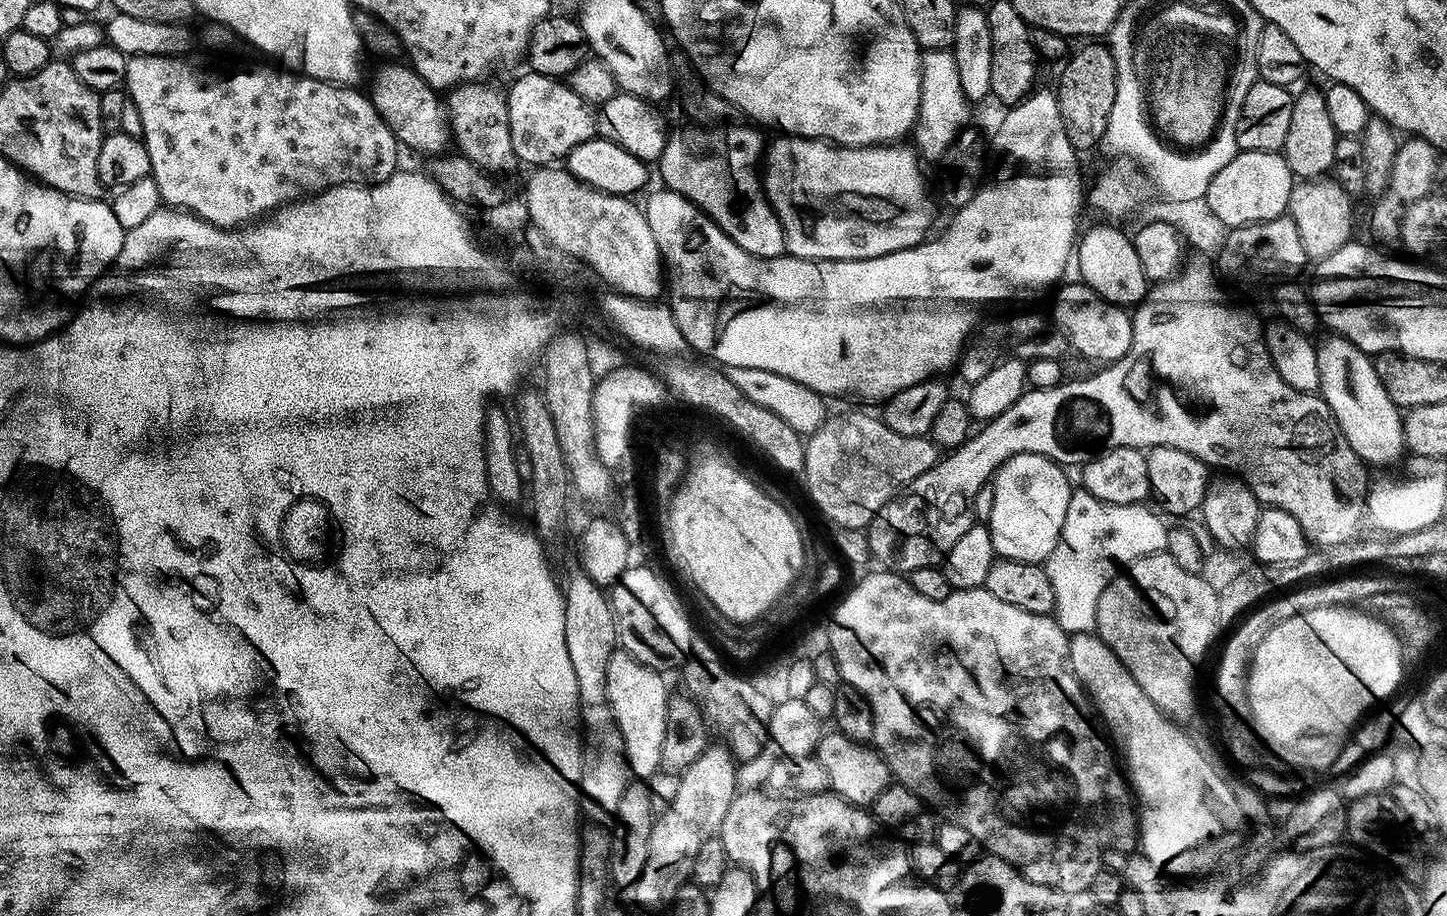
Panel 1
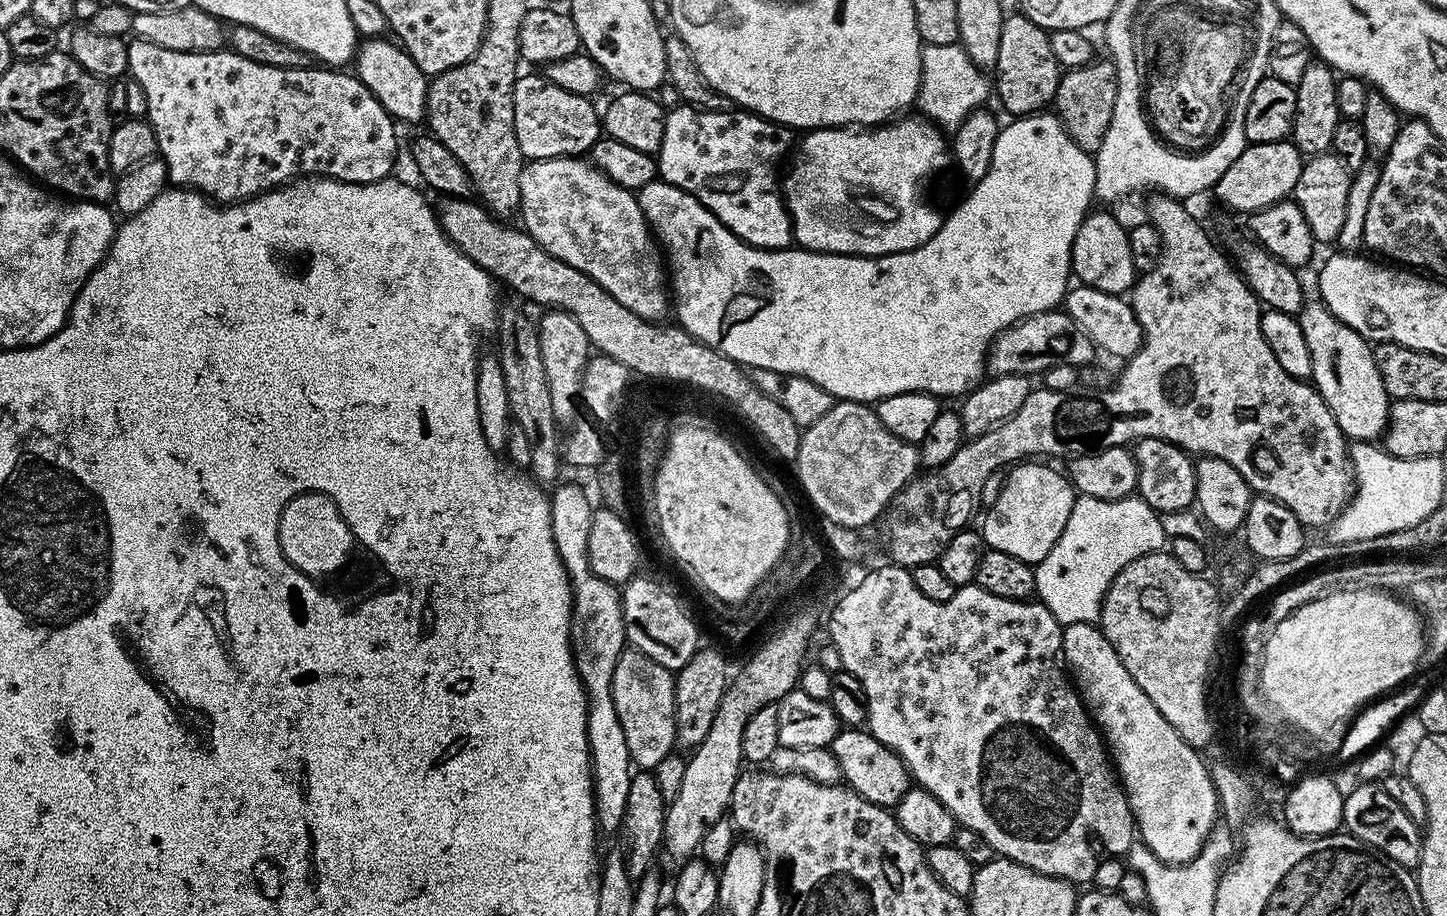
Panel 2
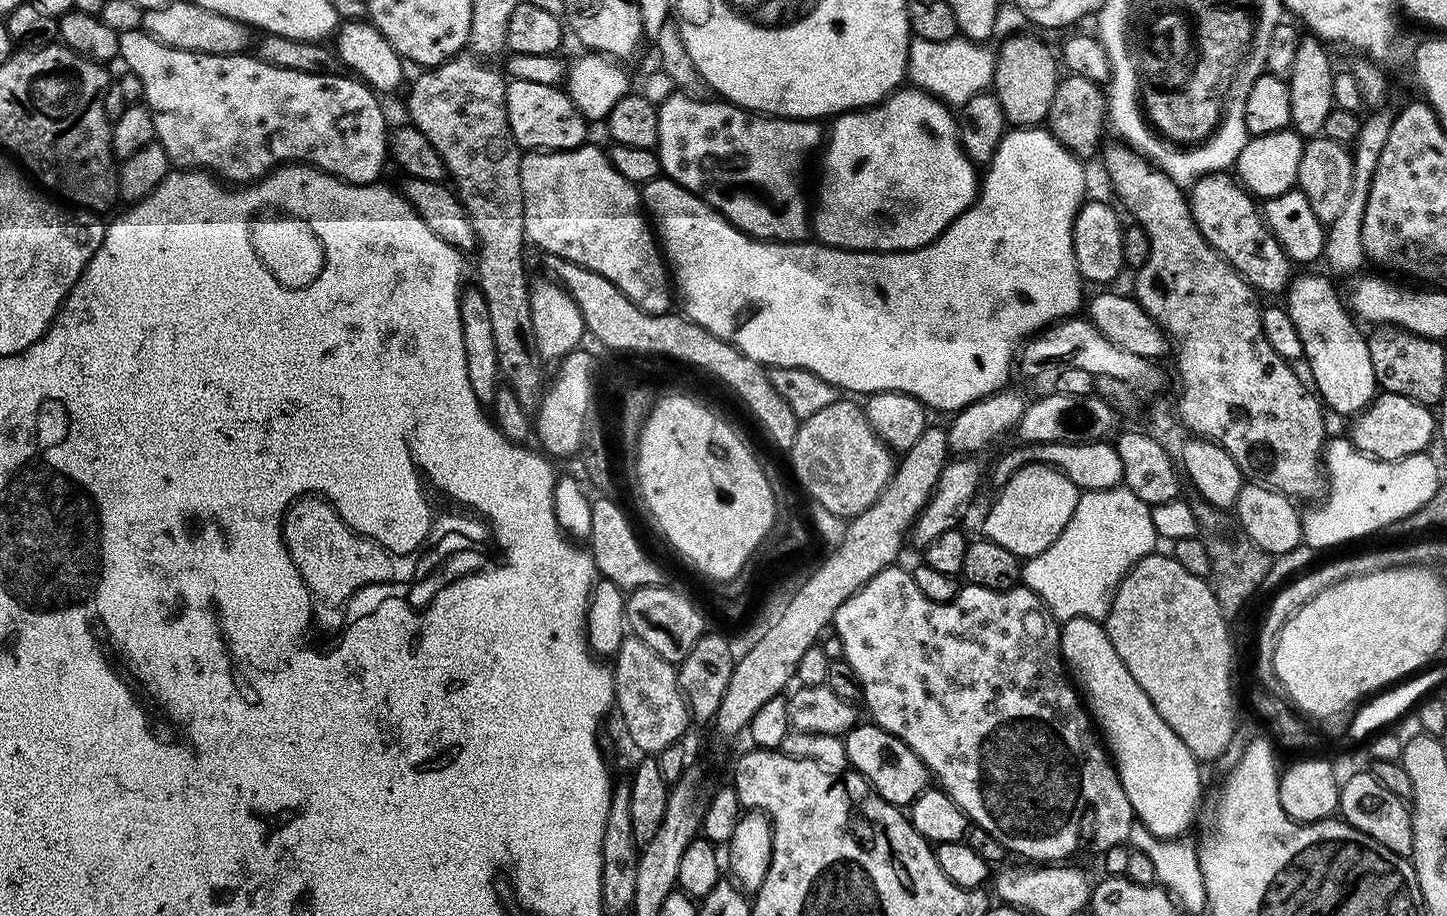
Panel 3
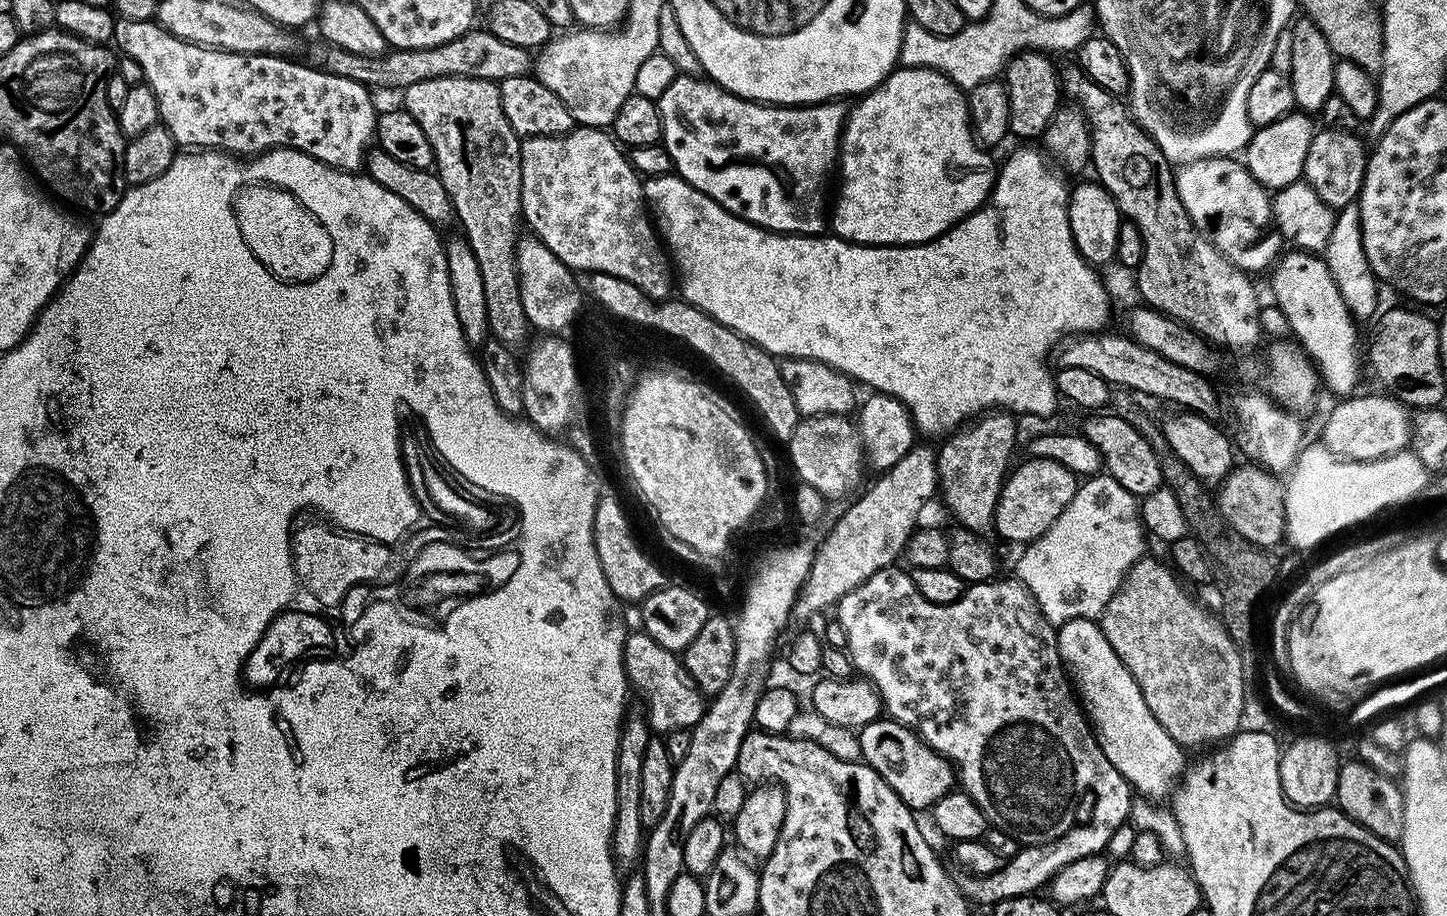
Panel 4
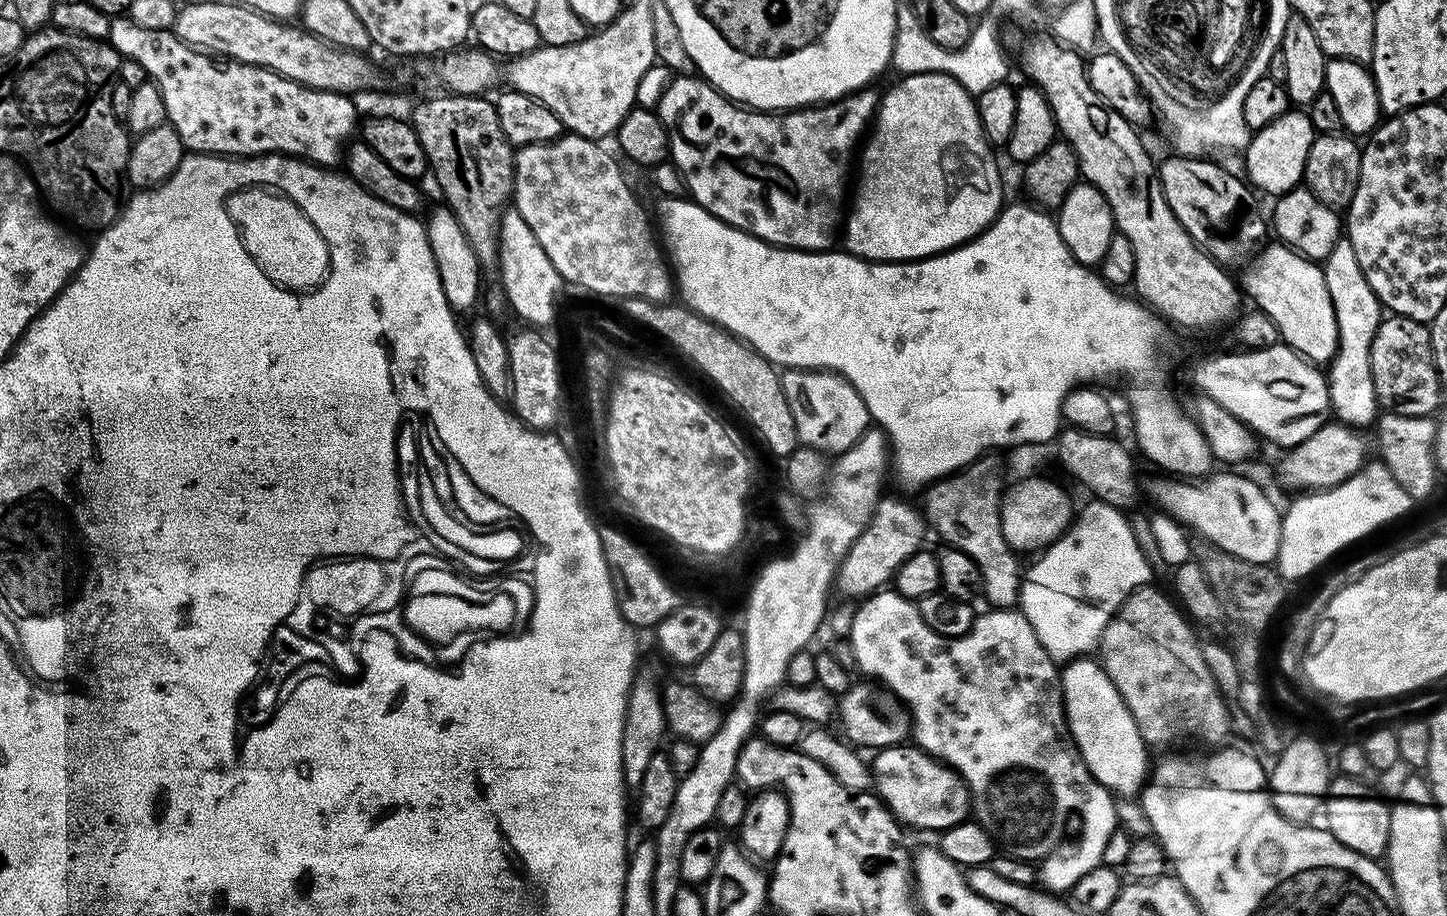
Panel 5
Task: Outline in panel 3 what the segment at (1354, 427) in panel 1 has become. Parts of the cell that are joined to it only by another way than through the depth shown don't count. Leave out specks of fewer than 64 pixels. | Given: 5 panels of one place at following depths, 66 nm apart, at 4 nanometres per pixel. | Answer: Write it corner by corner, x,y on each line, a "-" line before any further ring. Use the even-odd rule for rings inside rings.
1297,275
1286,289
1287,296
1286,309
1301,339
1303,359
1308,360
1315,391
1321,401
1329,409
1332,407
1338,415
1355,417
1378,395
1365,333
1360,333
1359,326
1355,324
1357,321
1350,315
1345,301
1344,304
1340,301
1335,286
1324,276

